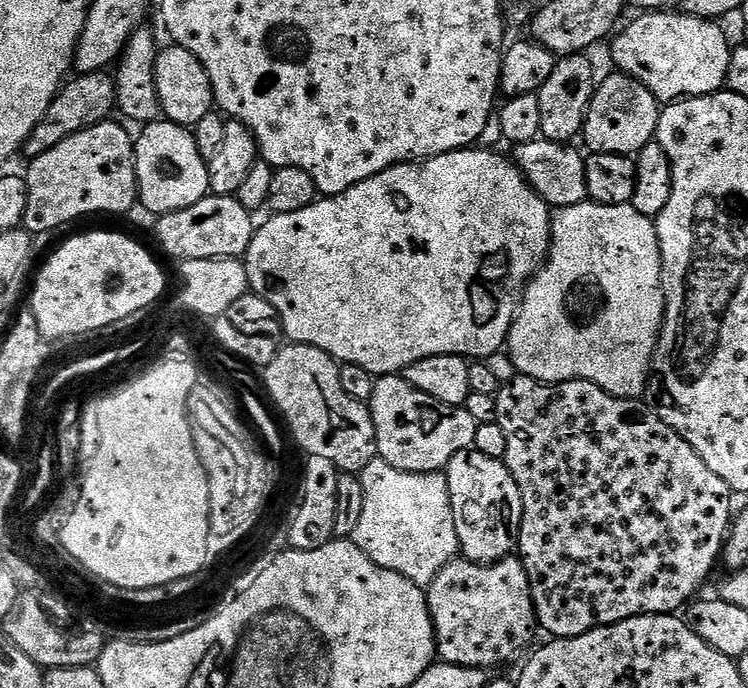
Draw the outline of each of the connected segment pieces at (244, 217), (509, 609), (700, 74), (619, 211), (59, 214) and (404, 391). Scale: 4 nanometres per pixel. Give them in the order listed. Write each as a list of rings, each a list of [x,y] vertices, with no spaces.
[[[203,196],[194,206],[186,206],[182,210],[167,212],[159,217],[156,223],[156,240],[160,248],[176,262],[186,260],[205,260],[206,258],[222,258],[235,256],[244,258],[248,255],[248,247],[257,225],[252,224],[253,213],[235,196]]]
[[[463,558],[452,560],[427,585],[426,595],[436,635],[436,655],[443,663],[459,668],[493,670],[499,664],[510,663],[531,642],[532,631],[538,628],[530,582],[524,564],[518,558],[499,560],[497,564],[473,564]]]
[[[652,10],[641,13],[620,34],[613,37],[612,58],[623,75],[632,76],[660,102],[687,100],[690,96],[709,96],[721,91],[728,79],[728,36],[717,21],[703,16],[690,16],[680,10]]]
[[[591,202],[585,204],[575,204],[569,208],[559,209],[552,216],[552,243],[548,245],[548,258],[544,261],[539,272],[528,281],[520,298],[520,307],[516,310],[516,316],[512,320],[512,325],[508,331],[508,338],[506,341],[506,353],[509,359],[512,360],[513,366],[516,367],[517,373],[522,376],[529,376],[535,380],[539,380],[542,384],[561,384],[567,380],[589,380],[592,384],[597,384],[602,390],[606,390],[612,396],[626,396],[629,398],[640,398],[645,394],[644,387],[648,384],[648,372],[650,376],[650,369],[652,368],[652,357],[656,353],[656,343],[660,336],[660,328],[663,326],[665,302],[662,290],[659,286],[659,270],[660,270],[660,256],[658,238],[656,237],[656,225],[653,217],[643,216],[638,214],[638,210],[634,210],[631,204],[623,204],[622,206],[606,206],[605,204],[593,204]]]
[[[109,118],[86,130],[78,130],[78,134],[62,138],[54,150],[31,157],[29,164],[32,165],[26,171],[28,205],[23,222],[27,231],[33,234],[52,232],[83,216],[96,216],[99,212],[120,216],[137,207],[134,136],[123,128],[123,123],[114,121]]]
[[[400,374],[382,376],[376,380],[370,411],[376,431],[376,451],[379,459],[403,472],[439,472],[447,469],[454,454],[469,451],[474,445],[478,421],[463,406],[443,404],[430,398],[430,394],[422,394],[422,390],[410,386],[410,382],[406,382]]]

